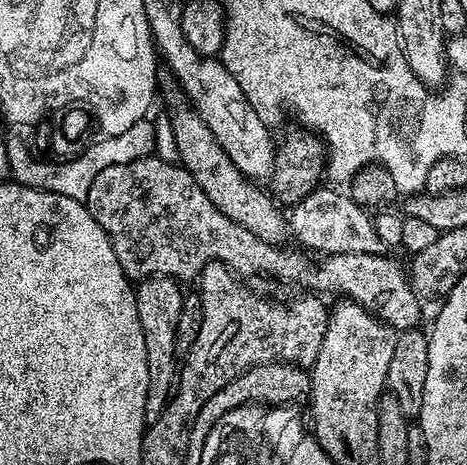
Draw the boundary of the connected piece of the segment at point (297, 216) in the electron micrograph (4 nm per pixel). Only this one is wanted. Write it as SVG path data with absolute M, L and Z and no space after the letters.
M323 187L313 189L304 199L294 204L288 212L288 228L307 247L322 254L384 252L383 241L373 228L372 216L343 192L337 193Z

